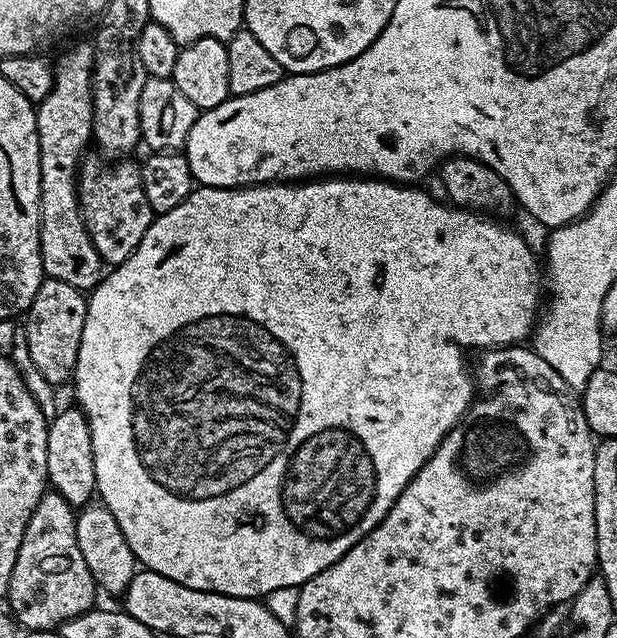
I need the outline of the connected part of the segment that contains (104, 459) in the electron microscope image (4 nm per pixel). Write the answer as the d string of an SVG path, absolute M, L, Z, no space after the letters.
M326 175L321 179L307 179L297 183L275 183L273 185L247 185L244 189L221 189L203 185L195 187L172 211L157 214L148 227L144 239L124 259L122 265L115 265L98 282L98 286L89 294L86 302L84 335L80 335L80 347L76 355L76 367L72 378L77 408L88 419L92 437L92 455L96 467L96 493L101 504L112 511L128 547L132 547L135 562L143 569L151 569L184 587L192 587L209 593L223 593L229 597L265 598L266 594L276 591L276 587L302 586L308 579L320 575L332 567L364 535L371 533L382 522L384 515L392 507L406 484L418 474L422 464L436 451L438 444L448 435L453 425L466 414L476 397L476 385L468 372L468 365L462 362L462 349L458 345L475 345L475 350L487 347L505 347L525 342L533 334L536 314L539 312L538 300L544 297L544 277L540 272L540 257L526 246L526 241L514 229L506 225L497 225L495 218L478 211L461 208L453 203L435 201L425 188L410 183L395 183L365 175Z

